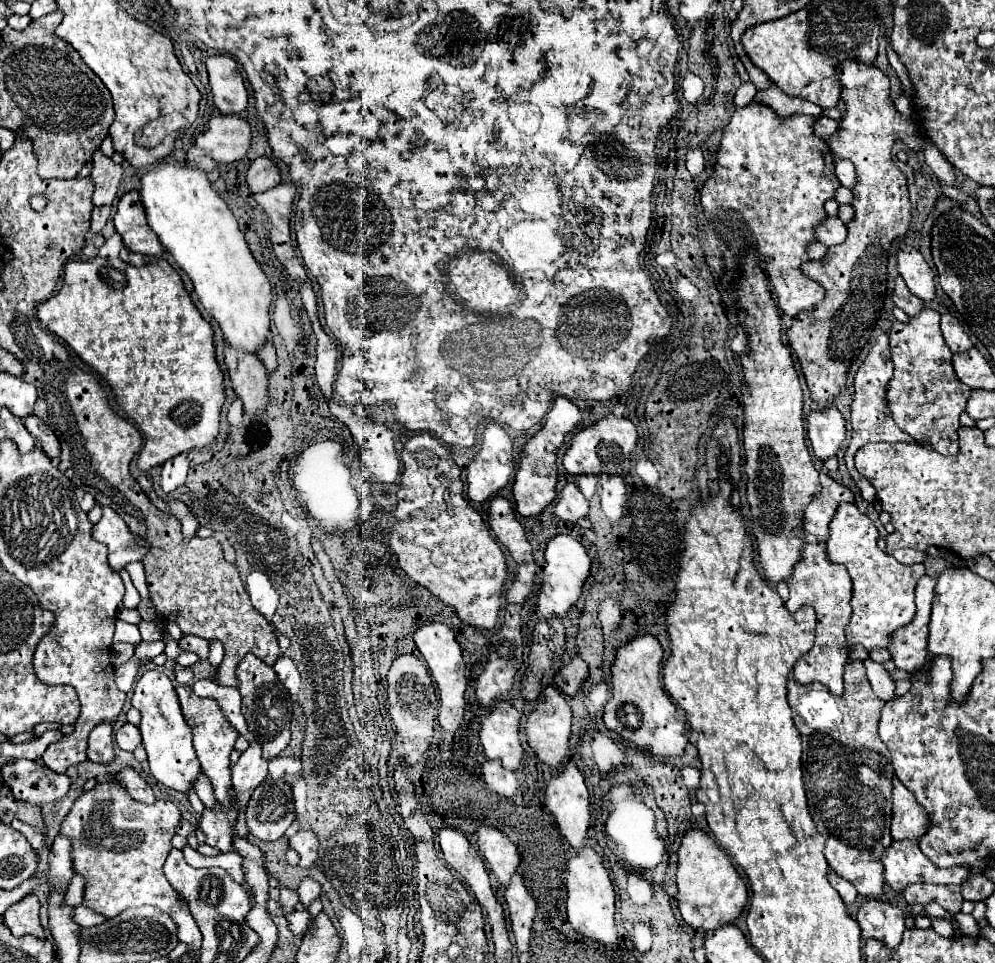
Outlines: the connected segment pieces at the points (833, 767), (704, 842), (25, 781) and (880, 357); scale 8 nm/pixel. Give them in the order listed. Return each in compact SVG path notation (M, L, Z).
M861 661L845 665L845 695L837 697L831 695L825 685L811 683L799 685L789 679L789 705L793 709L793 721L803 737L803 783L807 793L807 805L811 817L825 837L825 857L829 867L843 879L847 879L861 897L865 899L879 899L885 889L883 877L883 863L881 853L893 843L891 839L891 797L893 797L893 765L891 753L885 743L877 735L877 723L881 707L885 705L883 699L875 697L865 665Z
M689 829L679 847L677 861L677 901L681 917L697 931L715 931L721 925L735 923L747 905L749 891L731 857L701 829Z
M29 759L5 763L1 767L1 775L15 801L25 801L35 807L63 799L71 785L67 775L59 775L47 765L39 765L37 761Z
M879 335L875 341L873 349L869 351L867 359L859 367L855 375L855 395L853 395L853 405L851 405L851 449L859 449L865 443L871 441L913 441L909 439L901 429L895 427L895 421L889 413L887 405L887 385L889 379L893 379L893 361L891 361L891 351L889 351L889 339L887 335Z

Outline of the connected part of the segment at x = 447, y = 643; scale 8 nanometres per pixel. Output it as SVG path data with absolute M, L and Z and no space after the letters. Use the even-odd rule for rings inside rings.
M429 623L429 625L421 627L413 639L415 639L415 645L421 651L423 659L429 665L433 681L439 687L439 703L441 703L441 709L437 715L439 725L445 731L455 733L461 729L461 723L465 717L465 699L463 697L467 691L467 677L465 677L465 663L463 663L463 655L461 655L461 645L457 643L453 629L443 623Z

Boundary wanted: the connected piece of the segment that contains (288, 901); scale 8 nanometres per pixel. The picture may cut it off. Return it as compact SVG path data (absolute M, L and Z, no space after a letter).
M283 887L283 889L281 889L281 901L283 901L283 905L285 905L285 915L287 915L287 913L293 911L293 905L299 903L299 895L297 895L297 891Z

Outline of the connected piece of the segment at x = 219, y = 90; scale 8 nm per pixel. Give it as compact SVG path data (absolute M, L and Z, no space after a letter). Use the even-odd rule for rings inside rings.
M213 55L205 61L213 101L223 115L237 115L247 107L249 95L239 65L229 55Z

